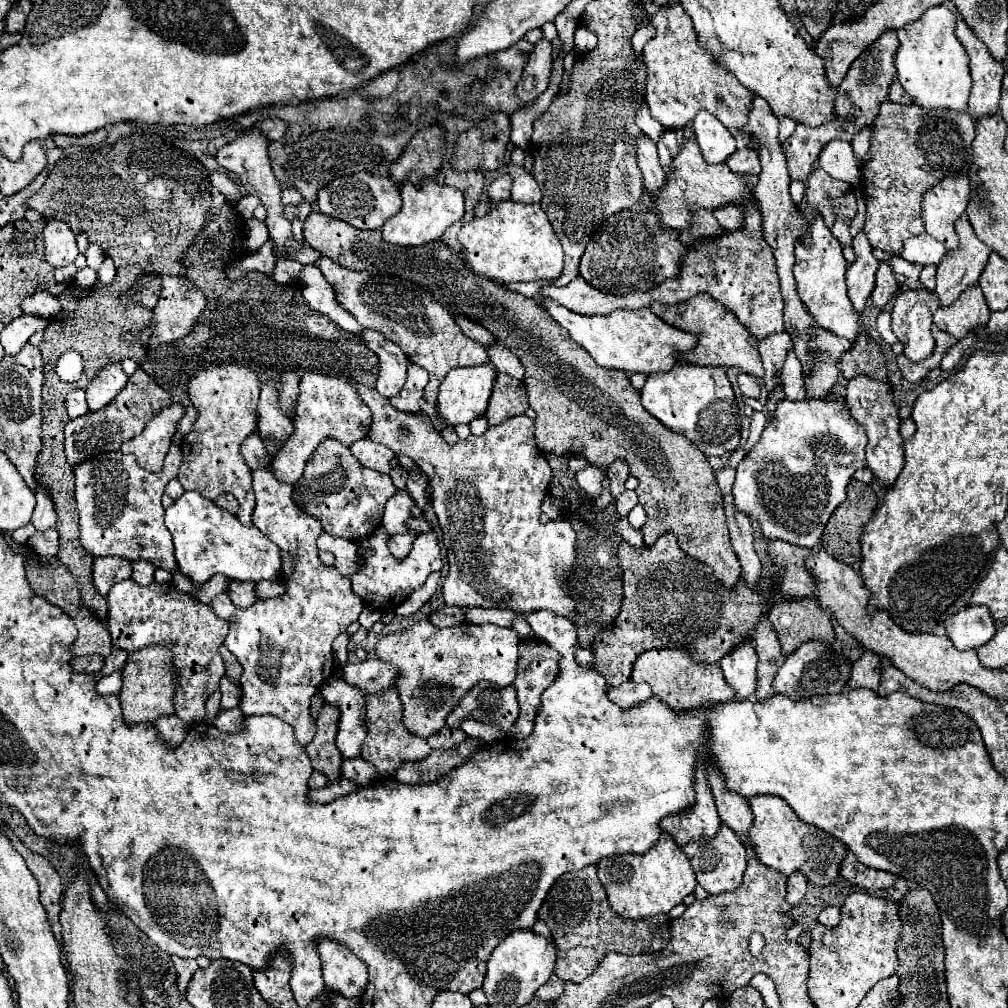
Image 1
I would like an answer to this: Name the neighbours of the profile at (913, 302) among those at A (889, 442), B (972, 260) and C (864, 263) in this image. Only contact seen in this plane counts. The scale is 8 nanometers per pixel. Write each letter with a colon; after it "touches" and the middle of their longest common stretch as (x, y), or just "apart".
A: apart
B: touches (937, 298)
C: apart

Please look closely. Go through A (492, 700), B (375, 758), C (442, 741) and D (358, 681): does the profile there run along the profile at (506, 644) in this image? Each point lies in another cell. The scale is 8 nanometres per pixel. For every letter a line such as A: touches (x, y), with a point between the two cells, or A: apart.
A: touches (471, 688)
B: touches (402, 716)
C: touches (436, 731)
D: touches (391, 665)

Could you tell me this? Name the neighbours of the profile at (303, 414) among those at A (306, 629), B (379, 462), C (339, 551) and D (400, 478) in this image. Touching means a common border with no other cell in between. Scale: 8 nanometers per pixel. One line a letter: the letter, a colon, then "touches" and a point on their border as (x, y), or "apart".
A: touches (278, 479)
B: touches (358, 439)
C: apart
D: apart

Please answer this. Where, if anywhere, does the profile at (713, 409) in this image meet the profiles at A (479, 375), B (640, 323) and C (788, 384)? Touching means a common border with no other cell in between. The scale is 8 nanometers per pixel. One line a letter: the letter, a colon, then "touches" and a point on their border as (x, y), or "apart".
A: apart
B: touches (661, 371)
C: apart

